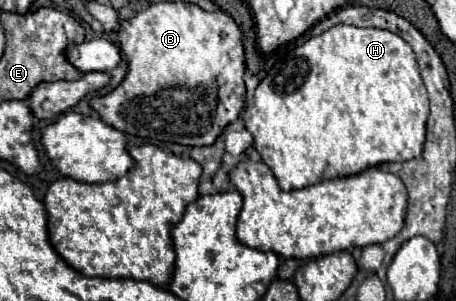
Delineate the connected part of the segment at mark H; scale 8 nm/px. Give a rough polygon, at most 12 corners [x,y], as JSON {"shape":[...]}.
{"shape":[[336,24],[241,118],[282,190],[406,162],[428,96],[398,34]]}

